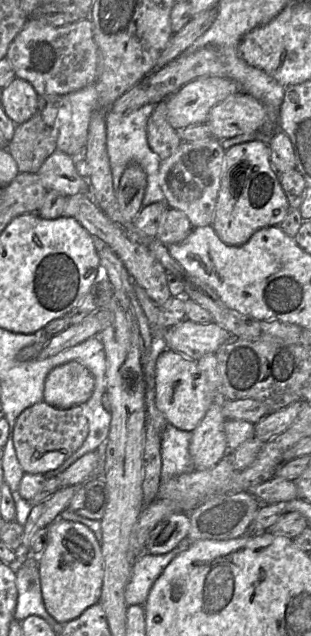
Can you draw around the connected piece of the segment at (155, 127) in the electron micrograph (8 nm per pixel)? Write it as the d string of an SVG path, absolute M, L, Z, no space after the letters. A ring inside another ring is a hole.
M166 100L155 105L147 121L147 142L161 160L168 158L182 143L177 130L166 118Z

